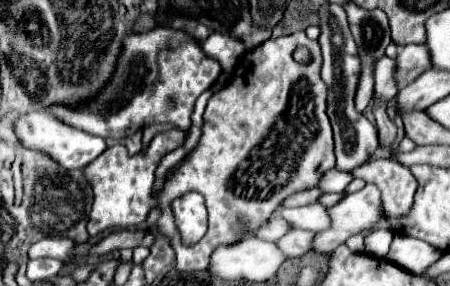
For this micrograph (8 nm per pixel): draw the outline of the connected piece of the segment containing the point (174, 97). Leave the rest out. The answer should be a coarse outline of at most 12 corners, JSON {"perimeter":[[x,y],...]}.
{"perimeter":[[157,26],[123,40],[119,66],[65,124],[123,138],[189,130],[219,74],[197,40]]}

